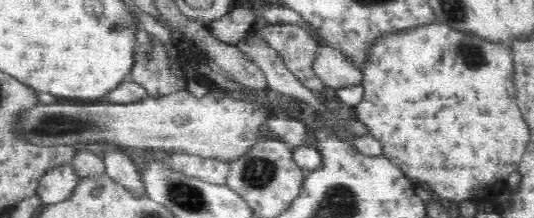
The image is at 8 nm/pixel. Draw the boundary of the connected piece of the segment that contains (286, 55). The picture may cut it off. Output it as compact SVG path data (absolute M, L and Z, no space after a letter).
M263 23L255 32L264 36L275 50L278 50L283 63L293 74L311 91L320 91L323 88L321 80L311 69L313 56L319 48L317 41L307 28L300 25Z

